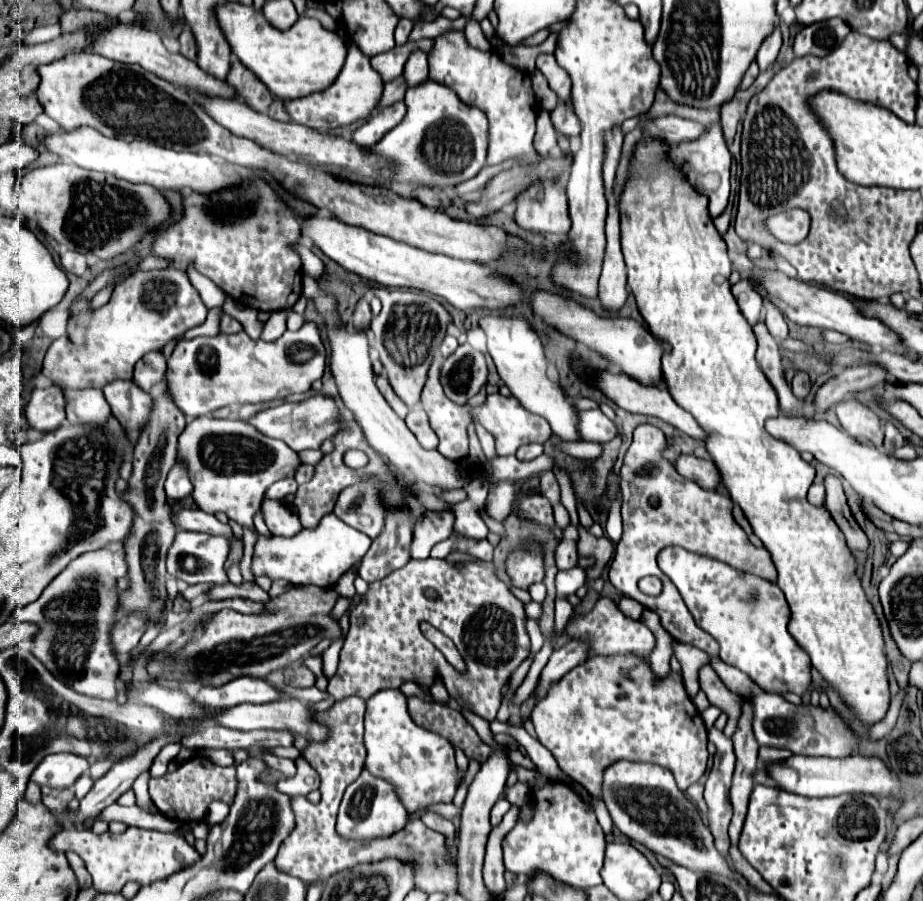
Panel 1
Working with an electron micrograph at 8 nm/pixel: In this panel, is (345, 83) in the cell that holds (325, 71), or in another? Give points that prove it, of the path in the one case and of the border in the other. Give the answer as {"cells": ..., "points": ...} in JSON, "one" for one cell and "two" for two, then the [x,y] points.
{"cells":"two","points":[[296,98],[321,92],[328,88],[329,85],[332,85],[332,82],[336,80],[344,65],[347,56],[347,42]]}

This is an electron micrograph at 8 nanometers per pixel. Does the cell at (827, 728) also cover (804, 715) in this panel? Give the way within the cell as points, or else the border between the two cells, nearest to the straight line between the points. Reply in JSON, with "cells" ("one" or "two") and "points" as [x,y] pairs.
{"cells":"one","points":[[817,715]]}

